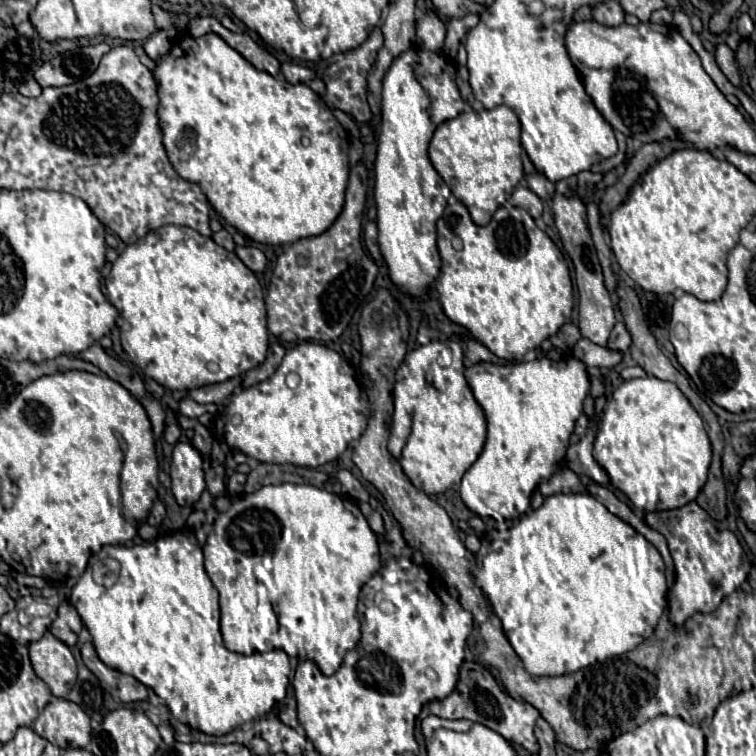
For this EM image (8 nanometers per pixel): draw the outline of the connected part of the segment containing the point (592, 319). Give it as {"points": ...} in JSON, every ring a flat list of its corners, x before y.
{"points":[[567,178,555,184,557,192,553,196,553,214,555,214,555,226,559,230,561,242,565,252,569,254,573,266,575,266,575,282,577,282,577,290,579,290,579,330,585,338,589,338,591,342,605,346,609,340,609,334,615,326,615,314,613,314,613,302,611,302,611,294,605,288,605,278,603,278,603,270,589,234,589,226,587,226,587,210,585,204,581,202,581,198,567,198,565,192,567,190,575,190,577,182,575,178]]}

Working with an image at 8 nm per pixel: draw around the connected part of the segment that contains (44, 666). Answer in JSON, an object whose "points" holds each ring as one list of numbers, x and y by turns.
{"points":[[47,630,41,640,29,644,29,656,35,674,49,690,59,698,67,698,77,682,77,662,71,650]]}

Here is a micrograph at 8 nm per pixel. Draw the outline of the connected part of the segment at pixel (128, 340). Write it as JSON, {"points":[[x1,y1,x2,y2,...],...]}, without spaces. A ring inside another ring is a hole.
{"points":[[167,224,129,244,115,260,105,288,109,302,122,318,119,328,123,350,147,376,169,390,191,390,225,382,243,376,265,360,269,332,259,280,235,252,227,252,193,228]]}

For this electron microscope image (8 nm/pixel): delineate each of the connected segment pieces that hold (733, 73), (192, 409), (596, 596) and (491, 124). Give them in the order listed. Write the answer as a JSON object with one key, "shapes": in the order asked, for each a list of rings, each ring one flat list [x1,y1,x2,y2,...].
{"shapes":[[[719,44,715,60,717,60,719,68,723,70,723,74,729,78,729,82,739,86,739,66,735,62,735,52,727,44]],[[183,398,179,402,180,412,190,418,198,418,202,414,209,412,218,415,218,405,216,404,198,404,189,398]],[[553,494,545,498,543,506,531,509,522,515,517,524,507,531,492,529,481,537,481,550,477,552,477,572,475,572,475,584,483,590,487,600,493,606,493,612,499,616,503,624,503,632,507,640,511,642,513,650,521,658,525,670,533,676,561,676,569,672,577,672,579,668,591,666,595,662,605,662,607,658,621,656,635,646,639,646,645,638,649,638,665,610,667,604,667,584,665,584,665,564,657,548,653,546,653,552,649,548,649,542,637,534,627,522,611,514,599,500,595,500,589,494]],[[497,106,493,110,461,112,457,118,439,124,431,138,429,158,435,170,447,182,453,196,467,206,477,226,485,226,493,218,495,210,507,202,523,178,519,134,517,114,509,106]]]}

